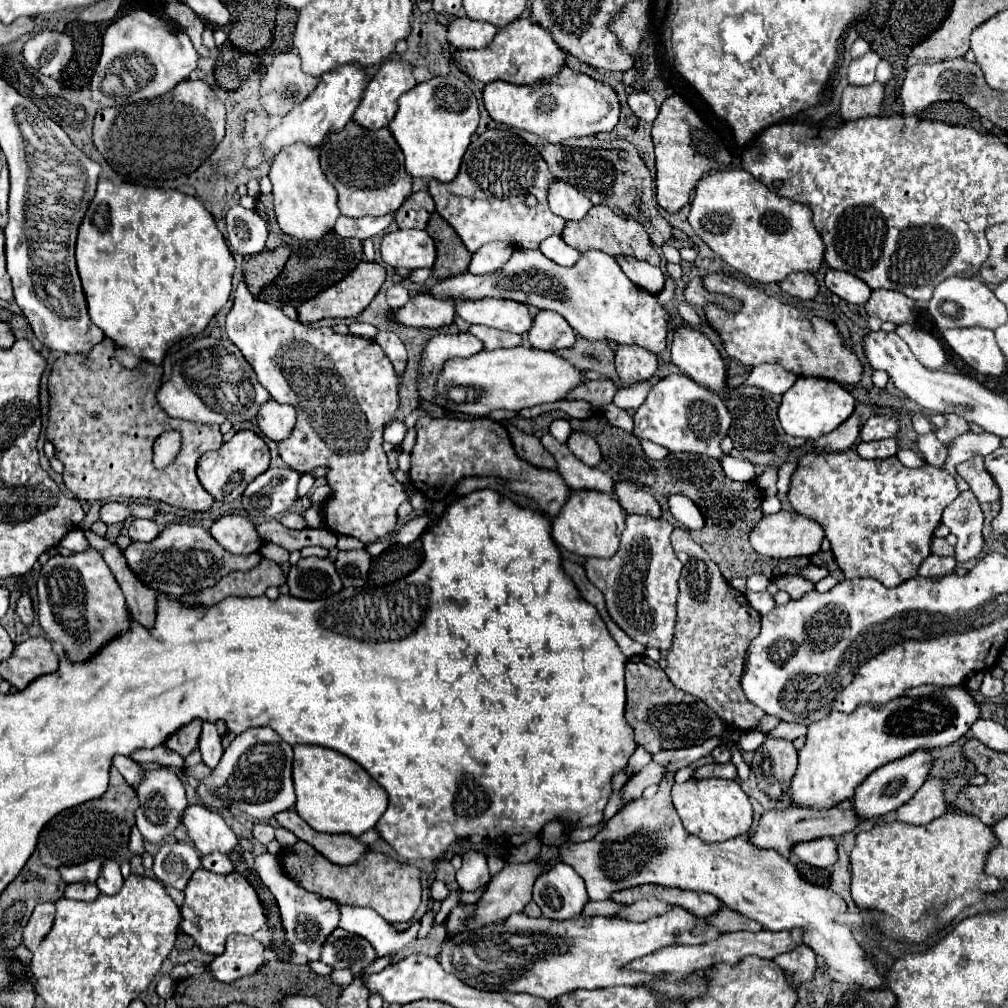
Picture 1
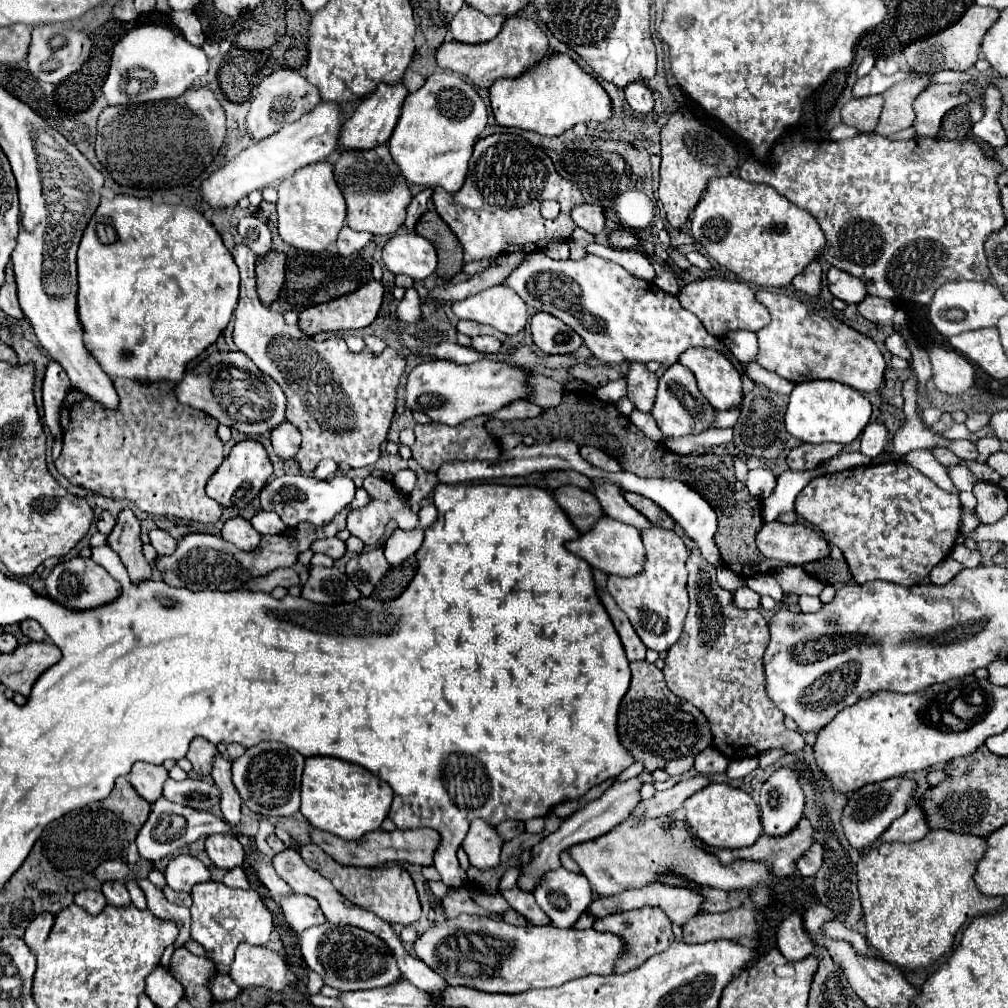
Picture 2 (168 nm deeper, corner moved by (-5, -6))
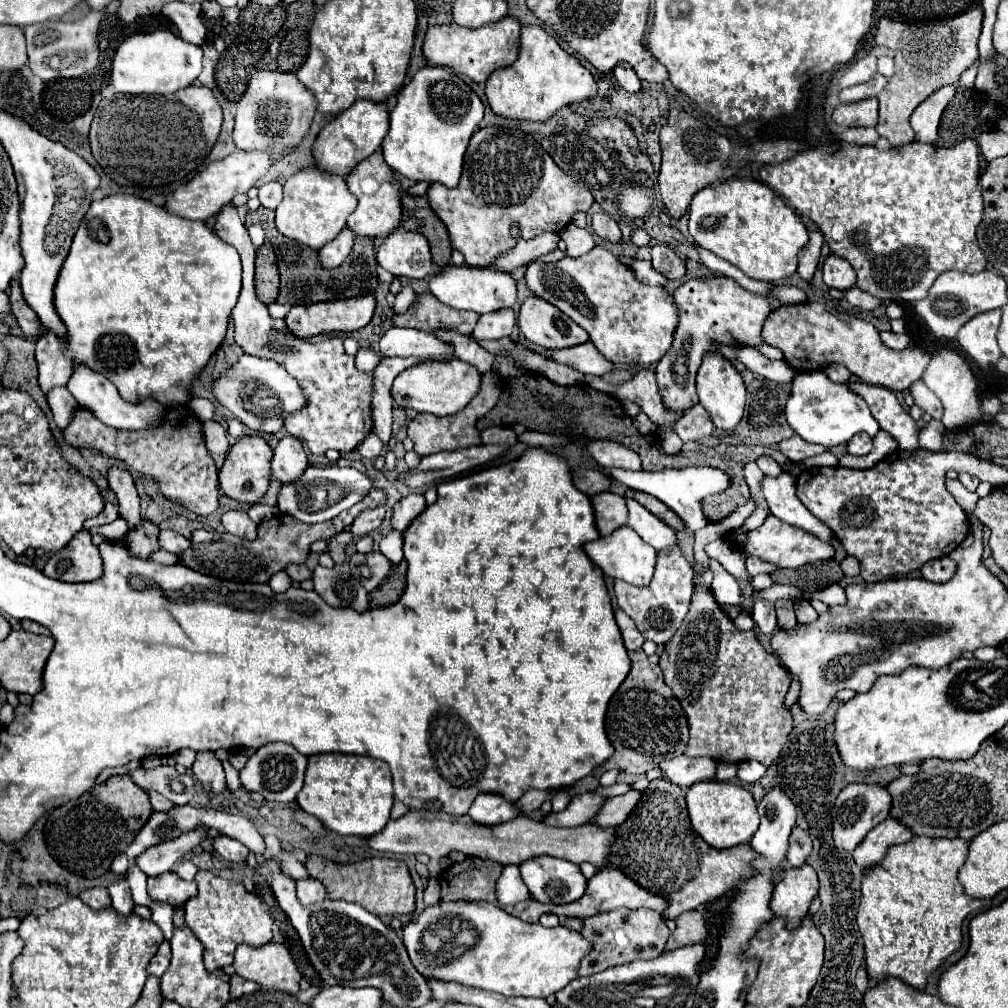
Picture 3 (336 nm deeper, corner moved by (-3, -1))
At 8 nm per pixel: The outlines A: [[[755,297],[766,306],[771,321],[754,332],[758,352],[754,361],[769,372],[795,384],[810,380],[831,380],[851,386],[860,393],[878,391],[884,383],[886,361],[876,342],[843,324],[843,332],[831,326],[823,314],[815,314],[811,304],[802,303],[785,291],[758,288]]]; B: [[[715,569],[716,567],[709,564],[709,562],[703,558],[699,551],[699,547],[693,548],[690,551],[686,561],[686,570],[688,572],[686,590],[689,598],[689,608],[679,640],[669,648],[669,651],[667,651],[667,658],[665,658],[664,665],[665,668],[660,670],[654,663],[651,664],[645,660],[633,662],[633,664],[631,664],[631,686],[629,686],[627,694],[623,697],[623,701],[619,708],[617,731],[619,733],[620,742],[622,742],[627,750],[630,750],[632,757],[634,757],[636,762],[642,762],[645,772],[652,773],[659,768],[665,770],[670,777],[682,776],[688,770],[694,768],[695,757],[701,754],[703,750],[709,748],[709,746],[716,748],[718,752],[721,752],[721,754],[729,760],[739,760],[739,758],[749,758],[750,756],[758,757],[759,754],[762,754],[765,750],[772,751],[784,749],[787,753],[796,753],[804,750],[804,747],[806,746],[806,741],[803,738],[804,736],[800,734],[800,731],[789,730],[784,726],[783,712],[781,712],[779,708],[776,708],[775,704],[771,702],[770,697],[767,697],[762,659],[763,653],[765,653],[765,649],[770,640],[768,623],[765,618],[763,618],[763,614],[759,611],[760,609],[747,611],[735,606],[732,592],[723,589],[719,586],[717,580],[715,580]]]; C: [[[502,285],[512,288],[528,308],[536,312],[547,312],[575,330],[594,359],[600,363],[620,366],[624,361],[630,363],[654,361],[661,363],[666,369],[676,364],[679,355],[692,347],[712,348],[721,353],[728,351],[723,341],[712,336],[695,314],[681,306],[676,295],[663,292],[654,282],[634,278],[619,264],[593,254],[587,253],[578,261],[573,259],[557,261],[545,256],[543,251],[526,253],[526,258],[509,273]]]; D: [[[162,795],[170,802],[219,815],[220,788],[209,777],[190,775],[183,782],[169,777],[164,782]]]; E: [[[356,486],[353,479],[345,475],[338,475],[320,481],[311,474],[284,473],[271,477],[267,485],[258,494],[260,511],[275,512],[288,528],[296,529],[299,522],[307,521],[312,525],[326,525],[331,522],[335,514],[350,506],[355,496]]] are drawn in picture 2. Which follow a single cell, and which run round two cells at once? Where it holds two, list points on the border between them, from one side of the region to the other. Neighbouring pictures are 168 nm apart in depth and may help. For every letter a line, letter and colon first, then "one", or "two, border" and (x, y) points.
A: one
B: two, border (662, 670), (666, 685), (677, 696), (693, 704), (706, 718), (712, 734), (713, 745)
C: one
D: one
E: one

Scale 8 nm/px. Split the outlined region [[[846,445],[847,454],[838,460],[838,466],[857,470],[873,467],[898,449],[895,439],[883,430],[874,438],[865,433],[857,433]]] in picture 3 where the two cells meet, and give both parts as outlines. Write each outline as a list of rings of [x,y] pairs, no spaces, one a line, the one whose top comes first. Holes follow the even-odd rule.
[[[880,430],[879,434],[873,438],[873,447],[868,455],[857,457],[845,454],[838,460],[838,466],[857,470],[870,468],[897,449],[898,446],[895,439],[889,433]]]
[[[857,433],[846,443],[848,455],[862,457],[868,455],[873,447],[873,438],[865,433]]]

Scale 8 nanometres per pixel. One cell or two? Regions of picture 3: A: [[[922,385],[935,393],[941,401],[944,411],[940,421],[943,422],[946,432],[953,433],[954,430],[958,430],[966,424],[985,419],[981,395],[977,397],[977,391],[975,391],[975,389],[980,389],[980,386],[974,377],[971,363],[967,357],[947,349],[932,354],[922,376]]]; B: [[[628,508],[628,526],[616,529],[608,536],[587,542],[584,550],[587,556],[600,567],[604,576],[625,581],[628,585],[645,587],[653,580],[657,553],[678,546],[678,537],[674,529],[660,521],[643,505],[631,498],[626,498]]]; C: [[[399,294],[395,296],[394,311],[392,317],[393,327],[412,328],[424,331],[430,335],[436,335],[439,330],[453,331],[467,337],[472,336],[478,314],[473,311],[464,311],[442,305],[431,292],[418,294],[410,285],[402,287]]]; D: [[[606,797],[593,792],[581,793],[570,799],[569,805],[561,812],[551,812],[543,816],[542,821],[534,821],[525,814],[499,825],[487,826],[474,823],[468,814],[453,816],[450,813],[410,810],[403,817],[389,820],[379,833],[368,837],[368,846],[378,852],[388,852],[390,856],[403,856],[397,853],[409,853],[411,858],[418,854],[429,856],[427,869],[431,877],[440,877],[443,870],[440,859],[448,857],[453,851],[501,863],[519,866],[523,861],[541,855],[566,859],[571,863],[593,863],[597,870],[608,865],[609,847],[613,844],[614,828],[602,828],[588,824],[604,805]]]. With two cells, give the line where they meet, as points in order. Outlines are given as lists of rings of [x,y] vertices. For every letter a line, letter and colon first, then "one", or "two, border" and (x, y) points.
A: one
B: two, border (627, 526), (630, 526), (658, 551)
C: two, border (418, 294), (403, 313), (394, 314)
D: two, border (541, 821), (549, 825), (562, 827), (575, 827), (580, 824), (587, 824)

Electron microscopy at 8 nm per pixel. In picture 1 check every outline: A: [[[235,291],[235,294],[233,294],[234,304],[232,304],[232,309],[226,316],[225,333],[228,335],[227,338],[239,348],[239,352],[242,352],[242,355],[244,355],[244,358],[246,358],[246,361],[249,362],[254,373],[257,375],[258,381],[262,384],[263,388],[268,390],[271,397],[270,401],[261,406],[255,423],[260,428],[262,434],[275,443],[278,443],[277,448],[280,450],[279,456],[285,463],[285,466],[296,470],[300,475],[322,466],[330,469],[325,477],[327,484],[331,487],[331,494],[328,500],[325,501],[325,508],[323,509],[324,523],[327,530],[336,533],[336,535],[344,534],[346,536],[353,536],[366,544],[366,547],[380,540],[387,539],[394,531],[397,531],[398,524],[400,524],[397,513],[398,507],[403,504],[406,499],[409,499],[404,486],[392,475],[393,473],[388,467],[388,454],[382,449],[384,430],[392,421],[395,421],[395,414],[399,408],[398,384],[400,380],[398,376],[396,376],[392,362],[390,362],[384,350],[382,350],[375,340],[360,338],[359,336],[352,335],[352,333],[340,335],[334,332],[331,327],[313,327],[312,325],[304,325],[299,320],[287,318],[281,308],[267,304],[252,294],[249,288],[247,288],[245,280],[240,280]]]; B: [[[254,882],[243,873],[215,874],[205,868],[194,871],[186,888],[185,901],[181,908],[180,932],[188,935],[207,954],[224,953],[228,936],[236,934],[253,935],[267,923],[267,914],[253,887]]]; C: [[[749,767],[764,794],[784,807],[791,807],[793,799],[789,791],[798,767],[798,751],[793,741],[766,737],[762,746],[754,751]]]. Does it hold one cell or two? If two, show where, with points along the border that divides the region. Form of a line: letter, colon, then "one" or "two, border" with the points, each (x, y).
A: two, border (271, 399), (292, 406), (296, 414), (296, 420), (291, 432), (278, 443)
B: one
C: one

